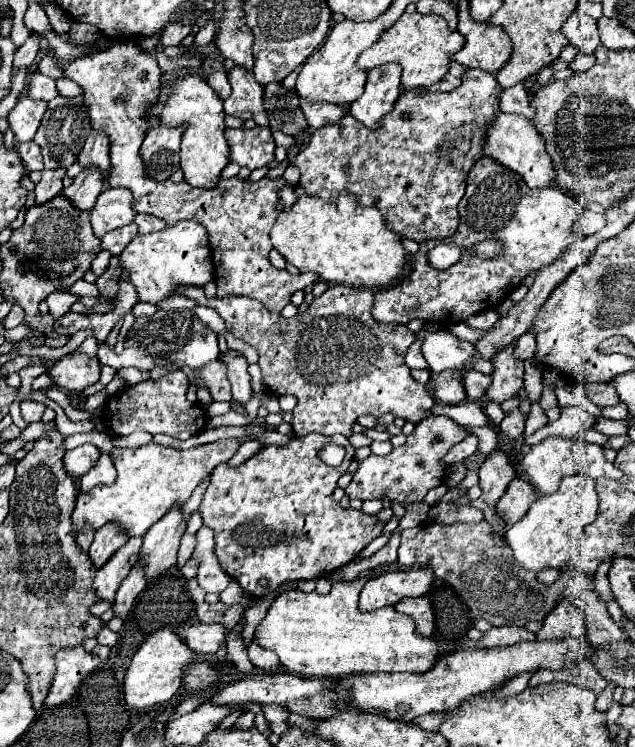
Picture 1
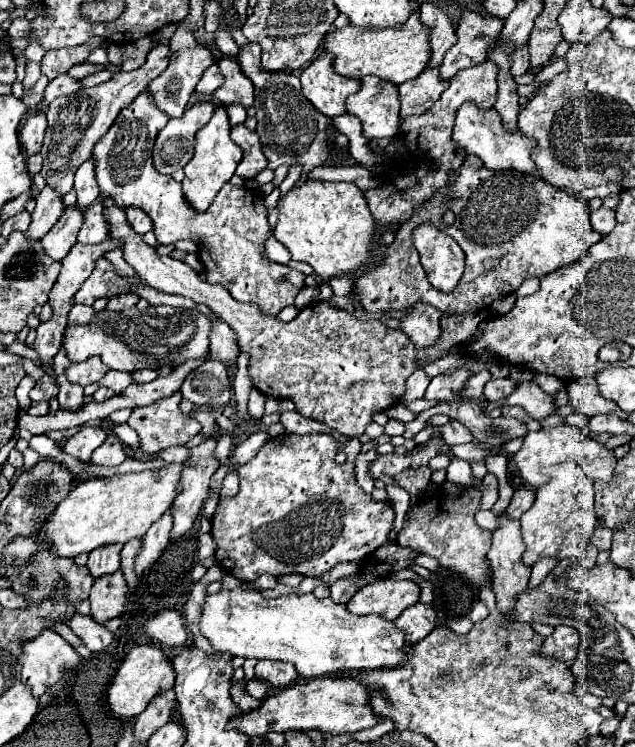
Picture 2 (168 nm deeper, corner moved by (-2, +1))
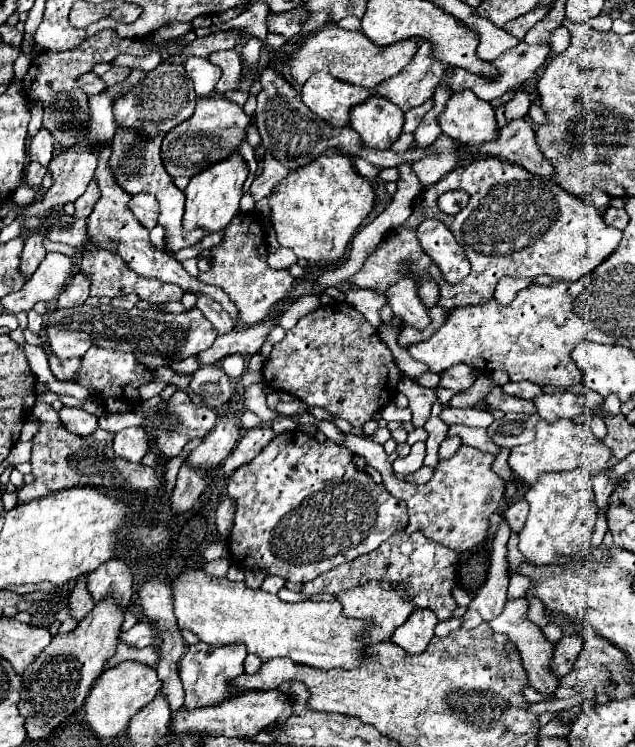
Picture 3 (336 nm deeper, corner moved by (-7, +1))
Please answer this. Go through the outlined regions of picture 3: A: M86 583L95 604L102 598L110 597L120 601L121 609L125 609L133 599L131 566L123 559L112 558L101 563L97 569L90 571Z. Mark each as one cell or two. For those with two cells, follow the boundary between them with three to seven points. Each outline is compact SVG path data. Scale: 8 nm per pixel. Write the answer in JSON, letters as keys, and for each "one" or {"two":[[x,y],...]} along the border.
{"A":"one"}

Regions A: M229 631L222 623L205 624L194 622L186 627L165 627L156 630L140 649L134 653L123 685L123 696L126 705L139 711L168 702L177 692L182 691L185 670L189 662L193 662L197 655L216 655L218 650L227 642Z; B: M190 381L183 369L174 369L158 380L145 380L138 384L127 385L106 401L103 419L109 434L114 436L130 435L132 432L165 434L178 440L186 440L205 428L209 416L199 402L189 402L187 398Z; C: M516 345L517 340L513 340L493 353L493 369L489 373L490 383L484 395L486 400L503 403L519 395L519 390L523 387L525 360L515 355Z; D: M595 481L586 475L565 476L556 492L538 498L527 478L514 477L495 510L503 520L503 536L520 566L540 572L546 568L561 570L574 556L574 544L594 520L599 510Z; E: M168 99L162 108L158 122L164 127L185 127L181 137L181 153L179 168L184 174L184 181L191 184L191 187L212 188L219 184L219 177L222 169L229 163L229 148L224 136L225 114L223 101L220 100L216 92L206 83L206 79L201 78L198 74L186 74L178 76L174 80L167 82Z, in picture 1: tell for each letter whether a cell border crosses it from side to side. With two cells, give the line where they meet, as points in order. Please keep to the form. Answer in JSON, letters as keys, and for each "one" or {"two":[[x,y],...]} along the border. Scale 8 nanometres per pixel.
{"A":{"two":[[176,629],[179,636],[197,654]]},"B":"one","C":"one","D":{"two":[[538,498],[520,519],[504,531]]},"E":"one"}

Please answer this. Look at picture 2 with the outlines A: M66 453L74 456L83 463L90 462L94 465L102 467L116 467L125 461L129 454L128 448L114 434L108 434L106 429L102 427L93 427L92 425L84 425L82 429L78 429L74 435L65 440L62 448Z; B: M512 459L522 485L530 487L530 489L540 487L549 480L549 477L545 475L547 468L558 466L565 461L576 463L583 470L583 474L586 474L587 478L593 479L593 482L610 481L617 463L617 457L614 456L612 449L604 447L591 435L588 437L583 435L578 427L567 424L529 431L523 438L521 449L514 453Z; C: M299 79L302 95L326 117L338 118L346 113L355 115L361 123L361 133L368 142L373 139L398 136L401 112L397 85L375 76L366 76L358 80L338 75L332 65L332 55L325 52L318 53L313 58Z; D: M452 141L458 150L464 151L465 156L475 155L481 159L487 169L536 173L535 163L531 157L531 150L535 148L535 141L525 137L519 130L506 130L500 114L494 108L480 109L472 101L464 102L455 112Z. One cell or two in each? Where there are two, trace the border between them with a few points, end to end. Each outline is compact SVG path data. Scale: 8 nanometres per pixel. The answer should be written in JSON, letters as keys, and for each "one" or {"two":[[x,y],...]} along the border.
{"A":{"two":[[109,434],[92,452],[90,455],[91,460]]},"B":"one","C":{"two":[[361,80],[358,89],[344,102],[347,112]]},"D":"one"}

